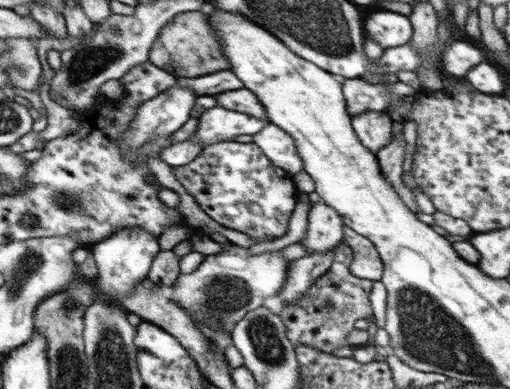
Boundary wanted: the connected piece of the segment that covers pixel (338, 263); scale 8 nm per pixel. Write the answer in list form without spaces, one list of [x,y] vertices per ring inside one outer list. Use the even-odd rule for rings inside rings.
[[[343,243],[334,251],[333,263],[318,277],[304,297],[294,303],[283,303],[280,318],[286,327],[286,336],[296,346],[315,347],[329,354],[334,349],[348,345],[347,336],[357,319],[368,319],[373,315],[369,293],[372,281],[359,279],[350,272],[353,250]]]

